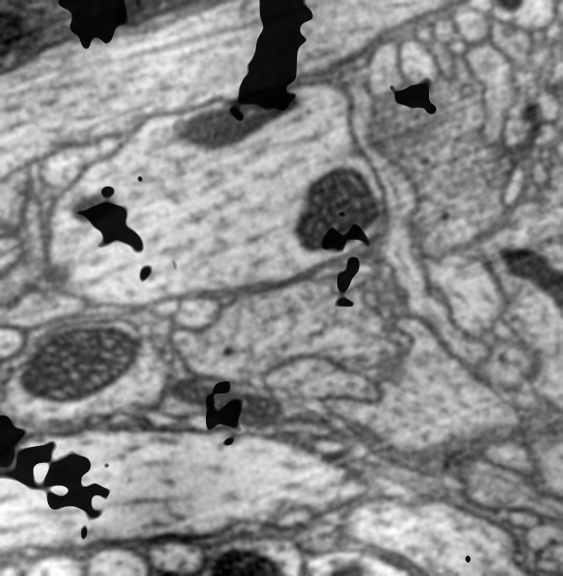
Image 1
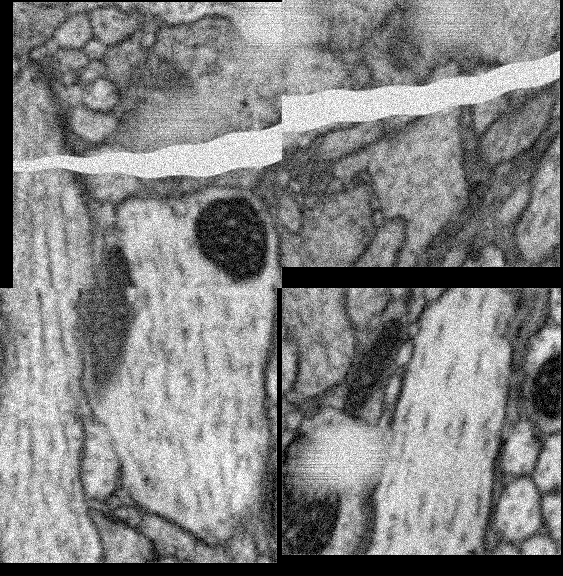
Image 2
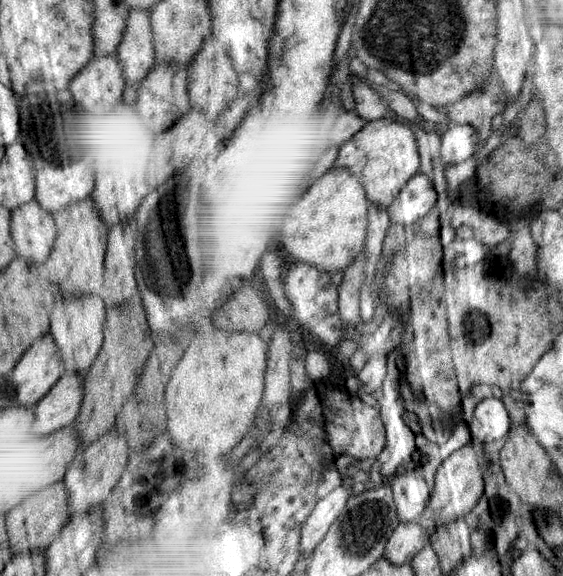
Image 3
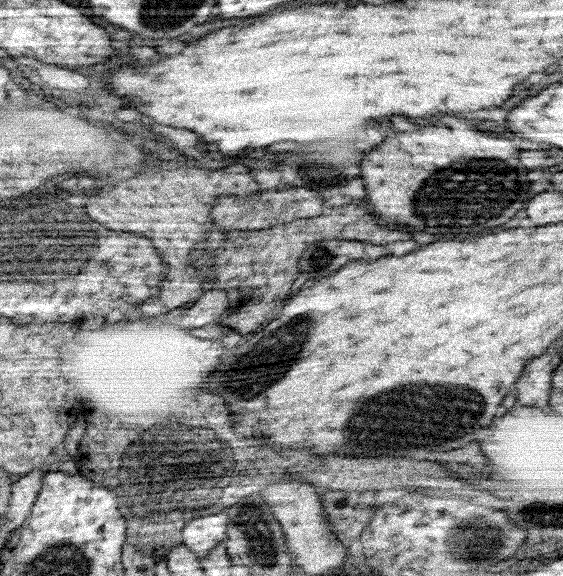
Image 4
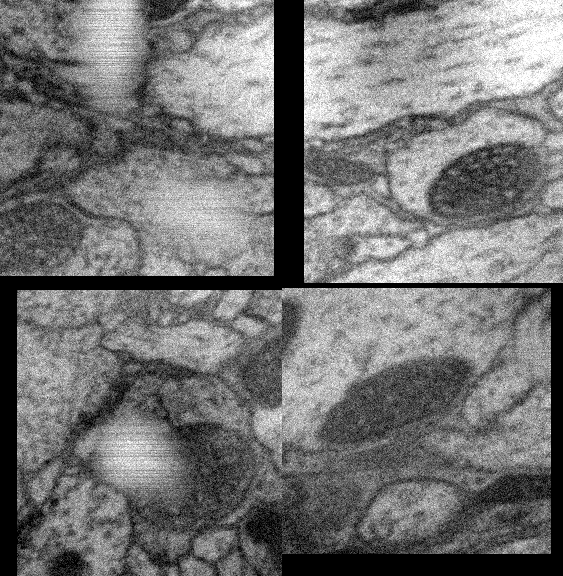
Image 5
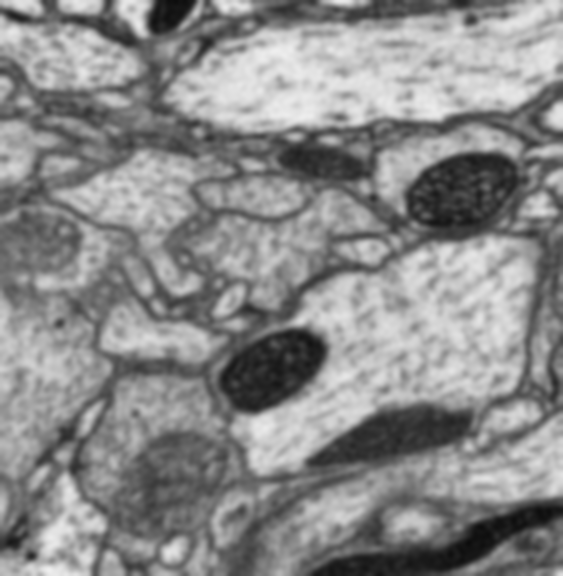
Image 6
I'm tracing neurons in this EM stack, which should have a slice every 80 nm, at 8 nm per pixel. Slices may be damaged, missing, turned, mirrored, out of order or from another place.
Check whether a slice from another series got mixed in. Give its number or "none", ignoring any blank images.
3

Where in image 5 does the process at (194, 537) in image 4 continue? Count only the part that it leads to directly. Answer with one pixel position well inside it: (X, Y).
(214, 545)

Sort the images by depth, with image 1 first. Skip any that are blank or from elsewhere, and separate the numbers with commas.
1, 2, 6, 5, 4

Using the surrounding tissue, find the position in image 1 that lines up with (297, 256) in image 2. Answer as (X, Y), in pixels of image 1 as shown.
(309, 299)

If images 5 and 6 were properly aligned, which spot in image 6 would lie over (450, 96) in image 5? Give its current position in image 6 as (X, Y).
(431, 103)

